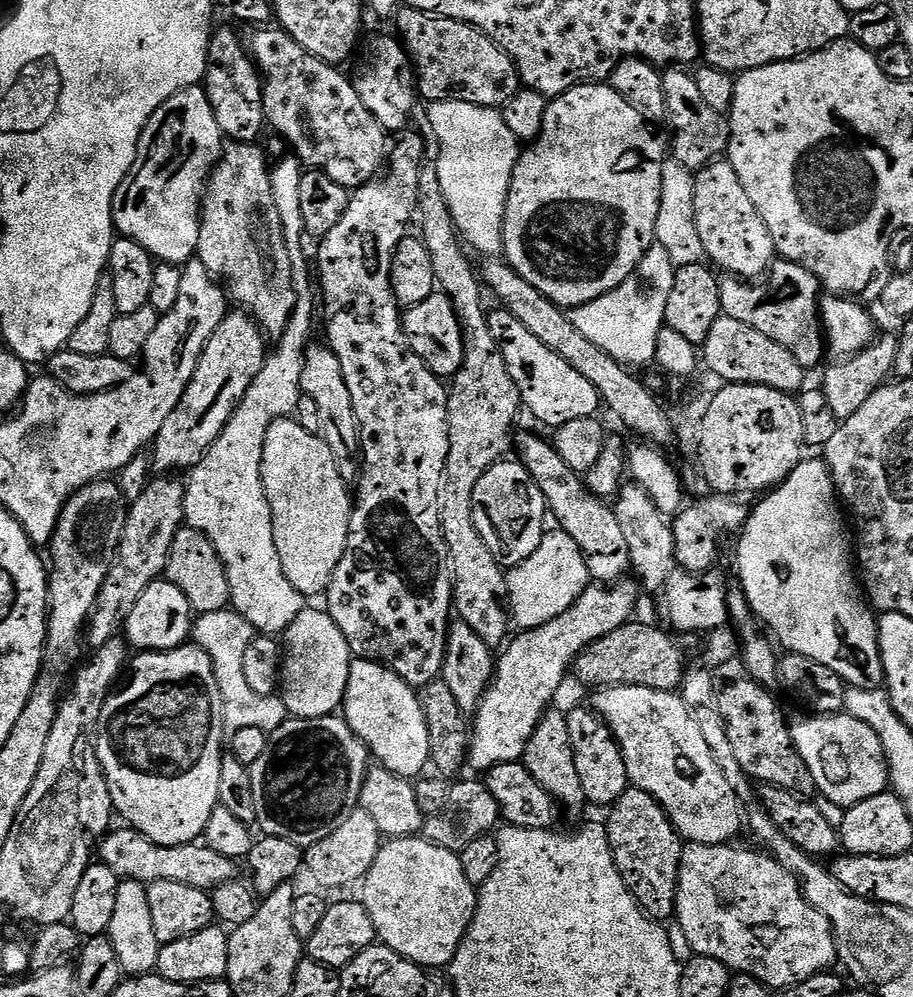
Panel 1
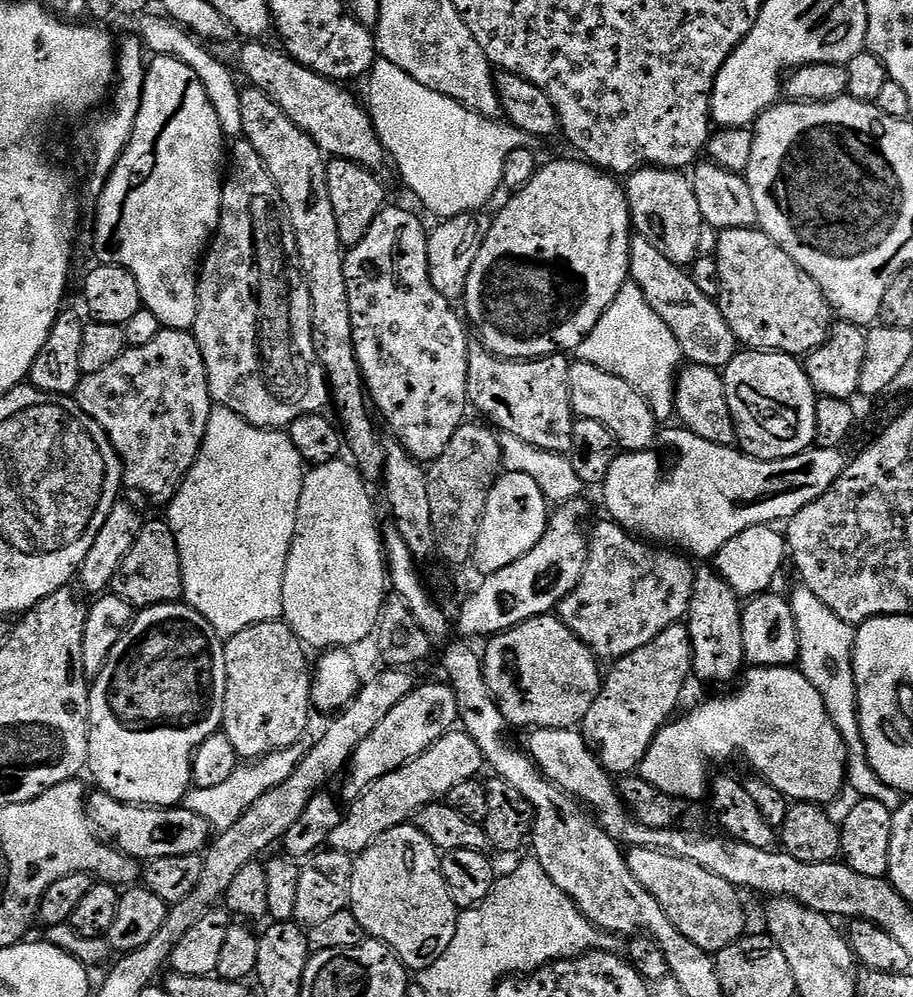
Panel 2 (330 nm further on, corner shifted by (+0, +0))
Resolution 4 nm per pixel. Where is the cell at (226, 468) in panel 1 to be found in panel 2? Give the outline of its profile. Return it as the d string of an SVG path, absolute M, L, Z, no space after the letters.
M213 407L198 458L174 494L172 503L167 505L166 519L180 555L183 599L206 617L221 637L227 638L255 624L283 617L282 582L305 475L305 462L287 431L259 428L234 414L234 410Z

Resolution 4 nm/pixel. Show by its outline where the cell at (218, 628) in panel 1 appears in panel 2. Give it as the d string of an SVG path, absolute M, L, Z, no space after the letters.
M300 748L285 749L281 753L272 753L255 762L239 765L234 774L219 786L189 789L183 798L182 806L196 814L201 814L215 831L229 829L262 794L281 785L293 773L301 758L304 757L304 753L305 751Z

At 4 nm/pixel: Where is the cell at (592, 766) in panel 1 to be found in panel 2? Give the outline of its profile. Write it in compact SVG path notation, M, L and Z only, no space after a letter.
M687 623L672 624L658 638L654 638L646 646L634 650L634 654L624 656L621 660L615 661L607 669L600 685L598 698L594 698L594 706L590 706L590 714L586 714L582 725L582 735L588 742L589 748L600 760L600 765L609 774L615 774L623 778L635 773L644 760L646 750L654 742L654 738L660 733L661 728L673 719L672 711L684 692L684 683L688 676L693 675L692 671L692 639L688 633Z

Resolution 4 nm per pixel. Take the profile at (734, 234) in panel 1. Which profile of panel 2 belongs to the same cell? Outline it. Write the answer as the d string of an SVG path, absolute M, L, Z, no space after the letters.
M759 227L725 228L716 240L714 255L718 262L718 274L722 278L722 290L718 303L730 330L745 349L765 352L785 352L788 356L807 357L808 353L822 346L832 330L834 313L828 306L822 289L796 265Z

